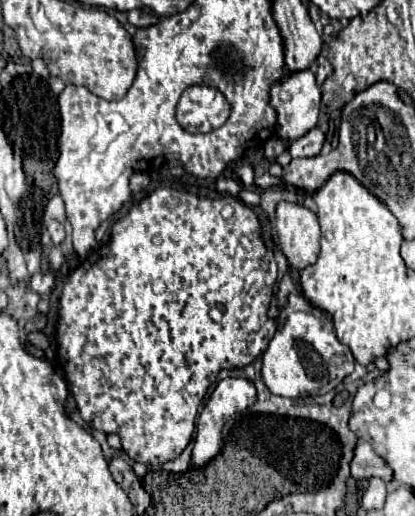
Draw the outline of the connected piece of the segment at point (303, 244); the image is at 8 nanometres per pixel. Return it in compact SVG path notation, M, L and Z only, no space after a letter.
M281 201L277 205L275 227L279 247L293 269L301 271L317 261L321 231L315 213L303 205Z

